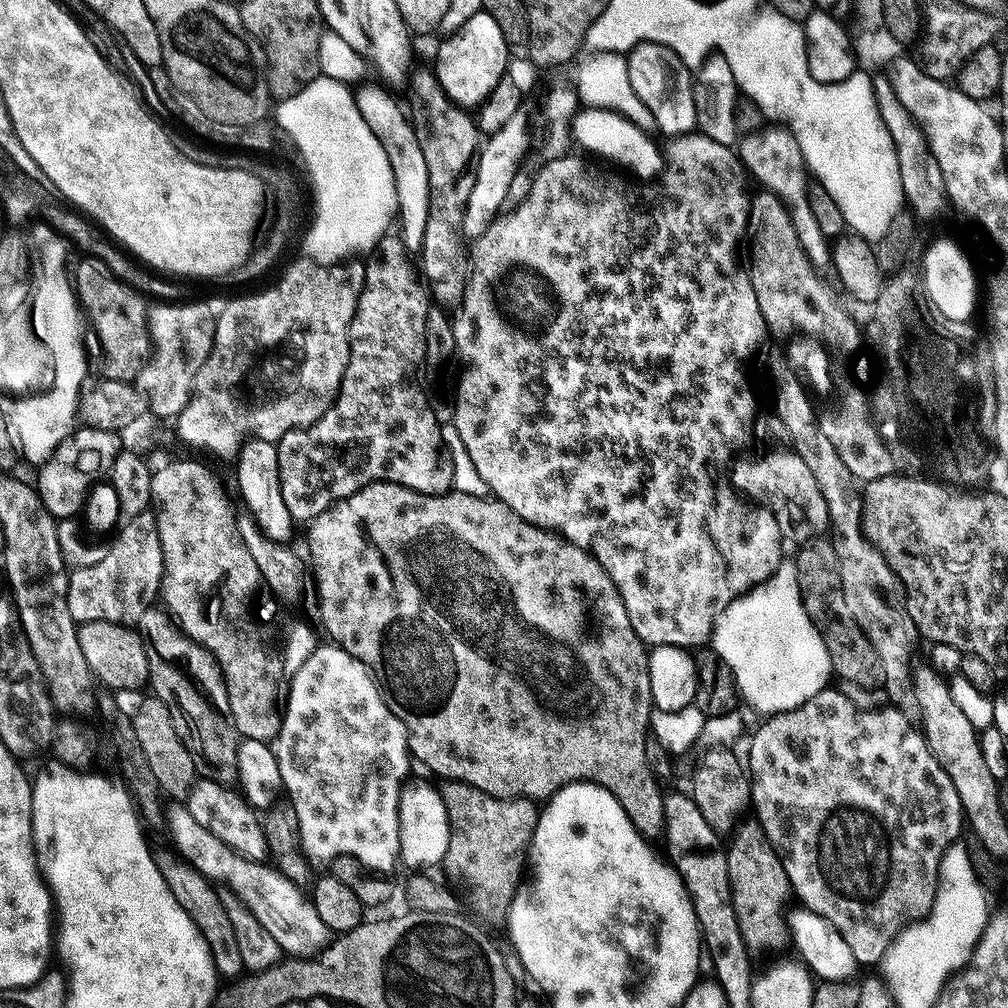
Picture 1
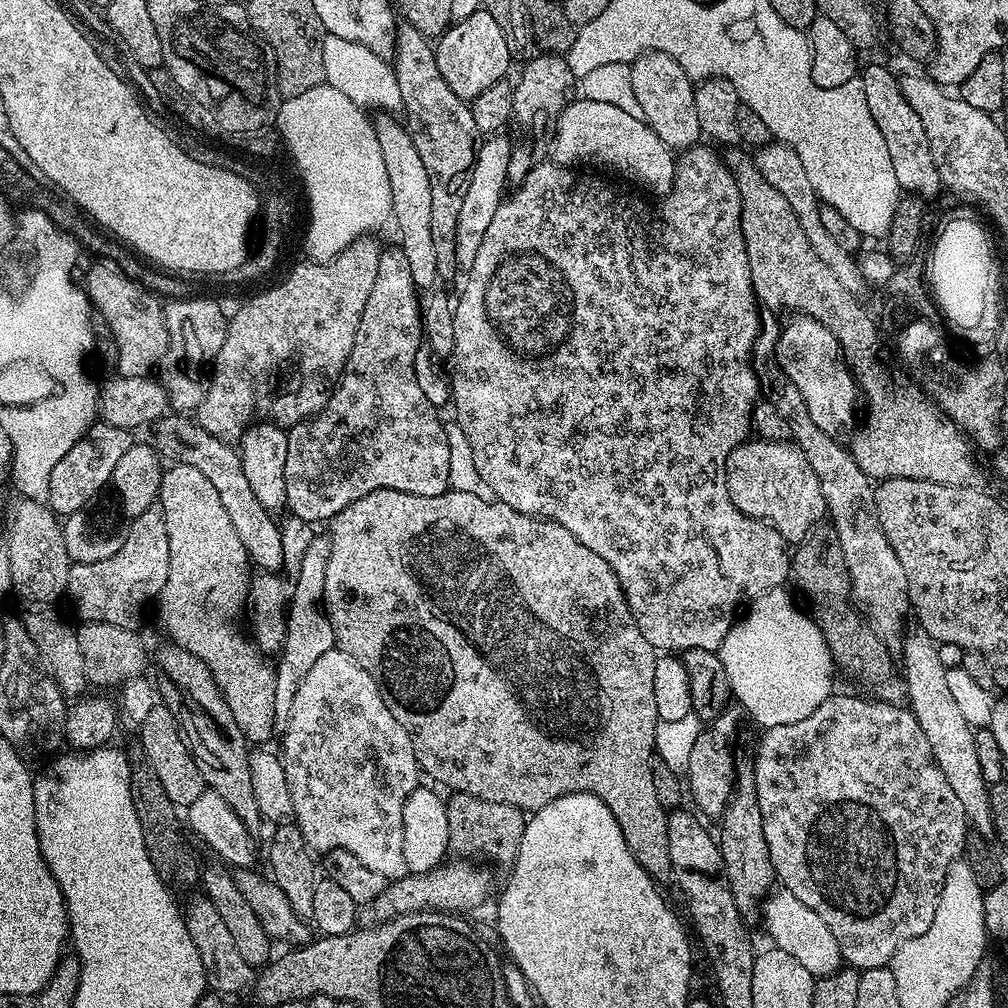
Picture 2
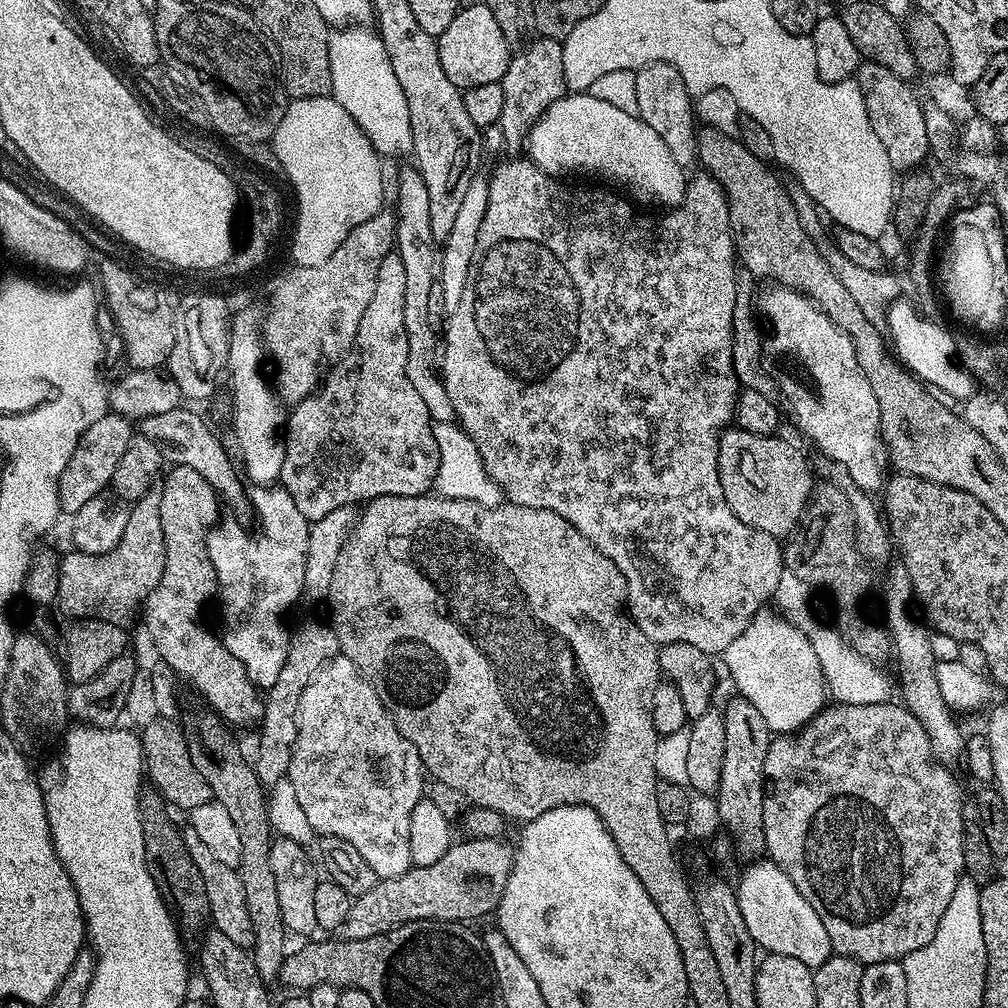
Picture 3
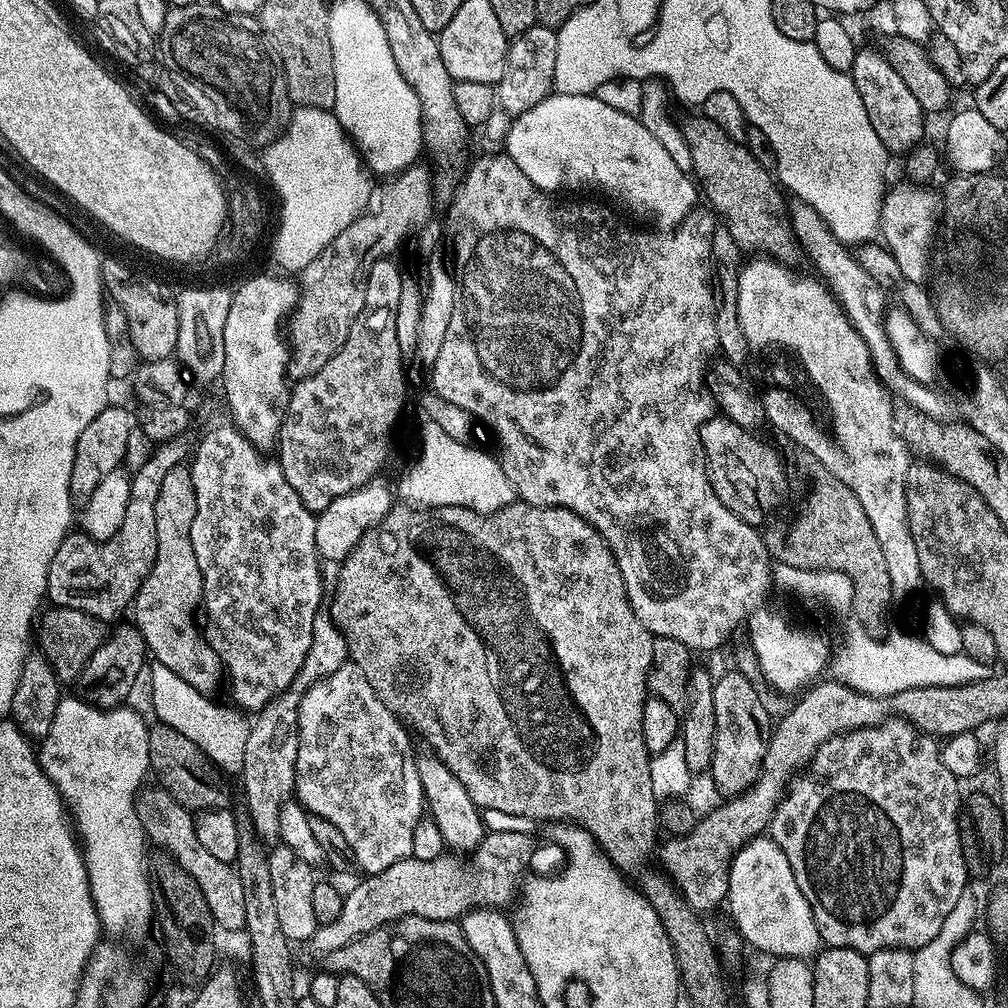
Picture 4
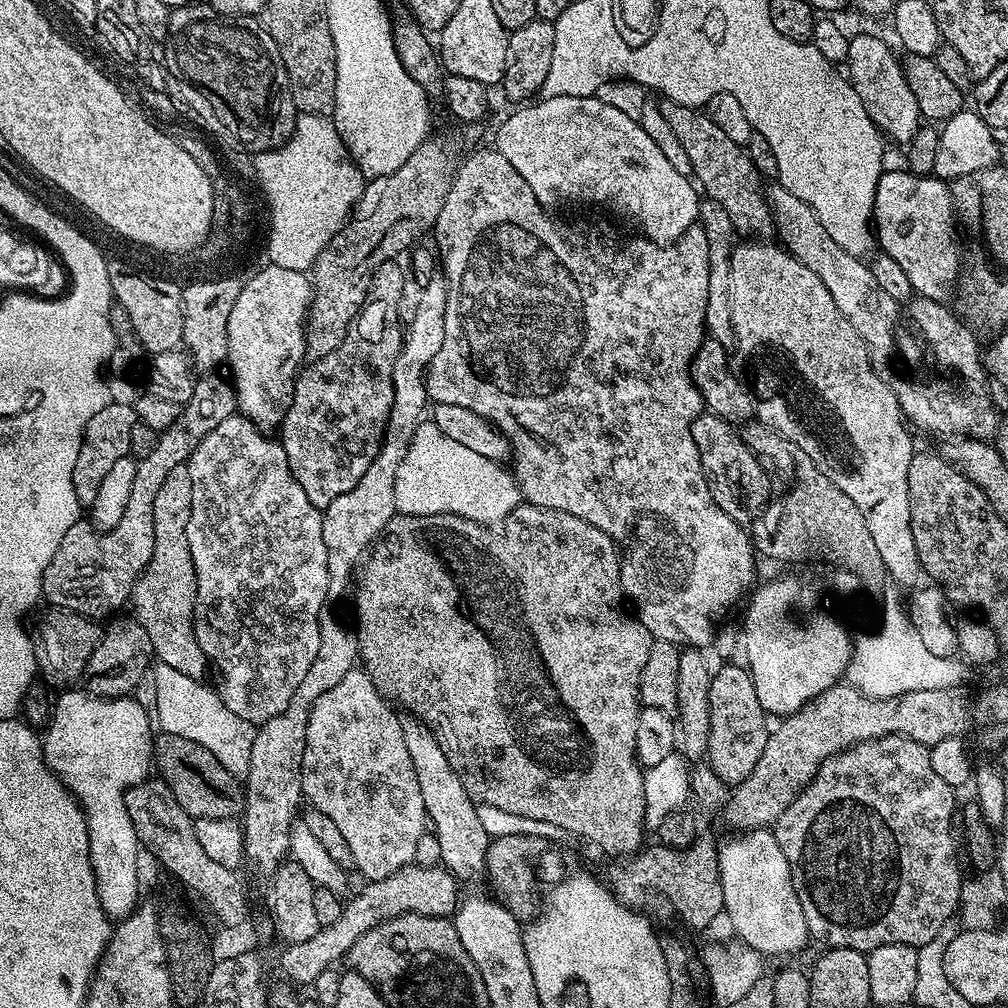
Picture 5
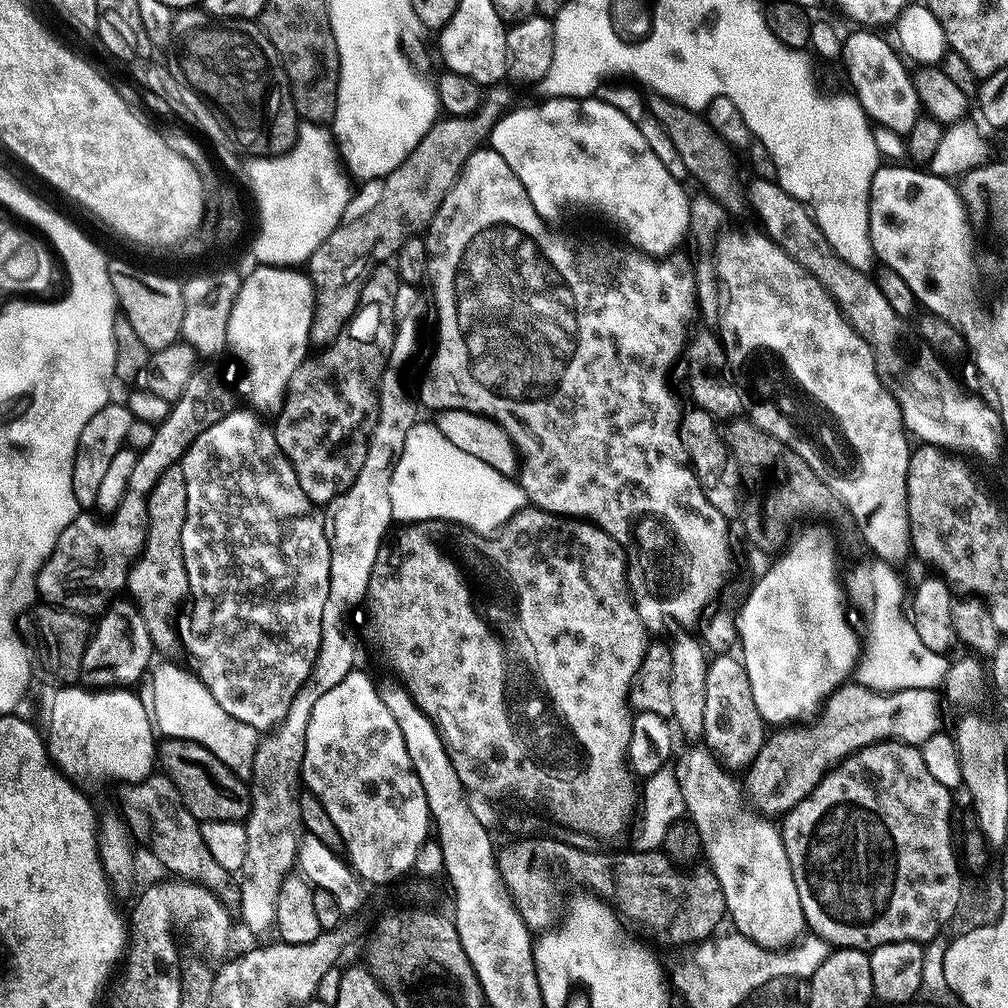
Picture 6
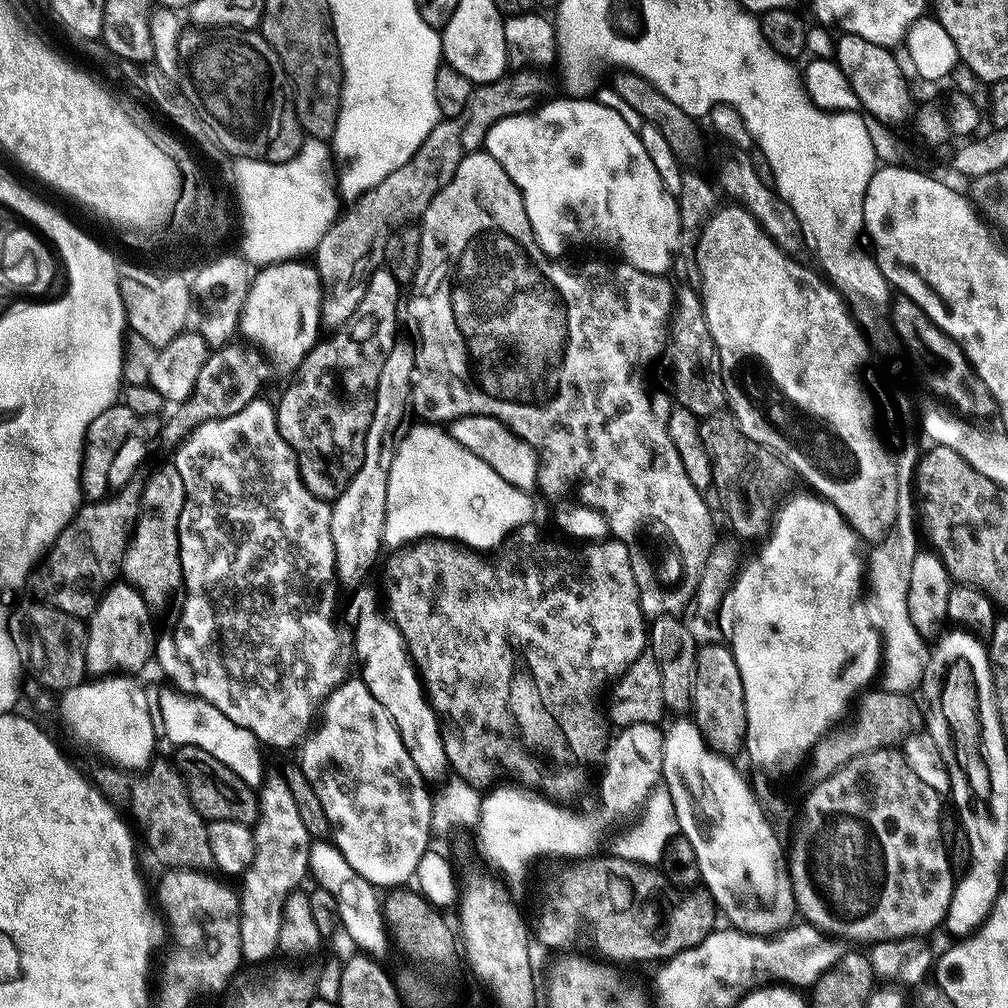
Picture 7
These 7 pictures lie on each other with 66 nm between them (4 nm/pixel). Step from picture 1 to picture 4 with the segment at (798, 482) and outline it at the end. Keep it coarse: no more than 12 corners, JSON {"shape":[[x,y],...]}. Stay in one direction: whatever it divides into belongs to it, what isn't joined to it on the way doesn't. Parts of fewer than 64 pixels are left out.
{"shape":[[722,414],[700,427],[712,489],[753,526],[786,496],[784,464]]}

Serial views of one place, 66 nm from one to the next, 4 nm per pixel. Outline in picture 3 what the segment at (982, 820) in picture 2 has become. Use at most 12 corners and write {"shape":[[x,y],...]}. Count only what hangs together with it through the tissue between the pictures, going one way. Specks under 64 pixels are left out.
{"shape":[[896,562],[884,588],[884,626],[904,671],[902,703],[945,766],[966,736],[942,698],[929,629],[908,613],[909,571]]}

